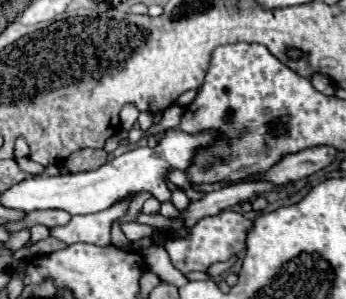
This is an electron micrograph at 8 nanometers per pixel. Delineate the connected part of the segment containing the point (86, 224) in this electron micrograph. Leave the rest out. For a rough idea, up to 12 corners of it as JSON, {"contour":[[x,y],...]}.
{"contour":[[132,200],[104,212],[72,216],[66,226],[50,228],[64,244],[108,246],[112,224]]}

